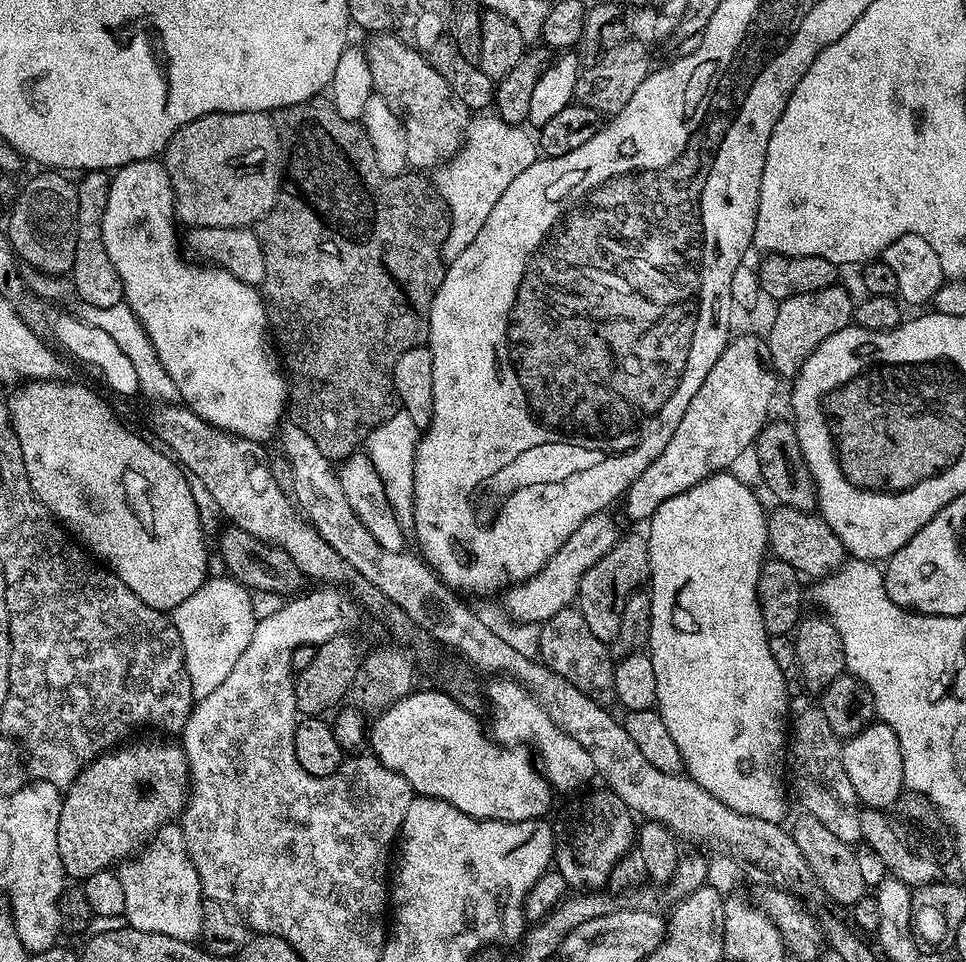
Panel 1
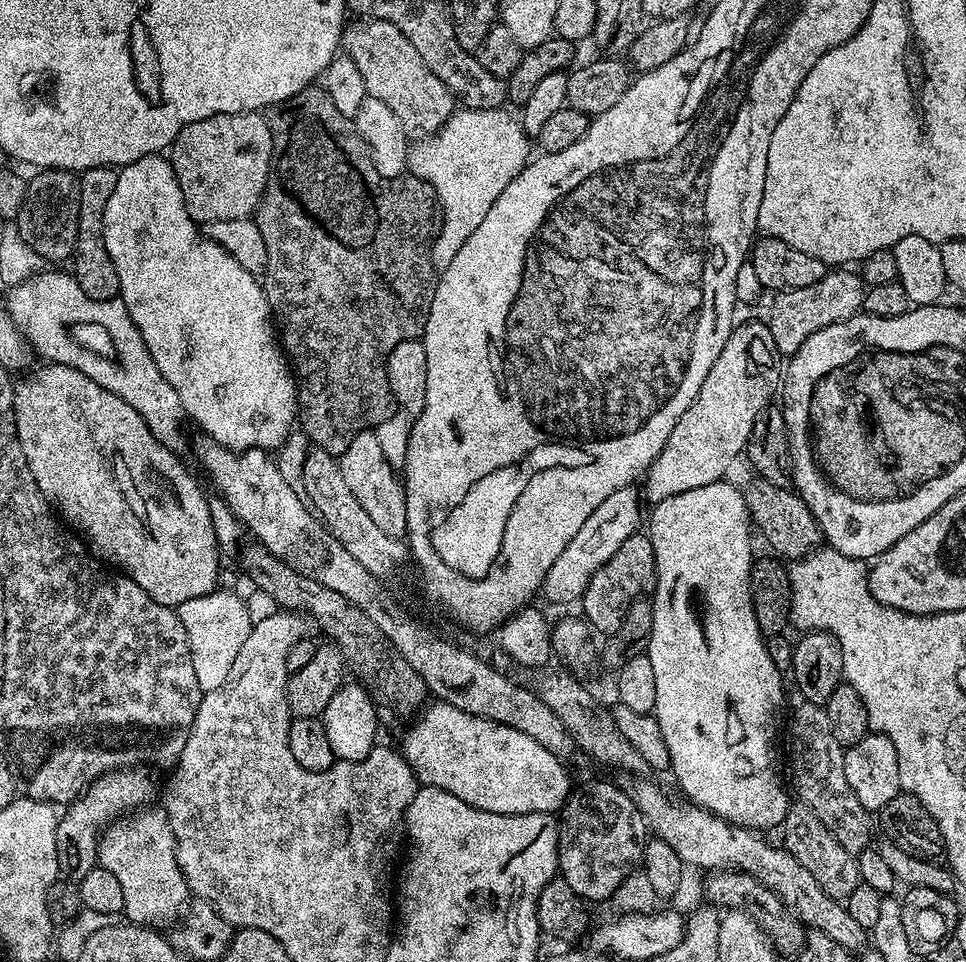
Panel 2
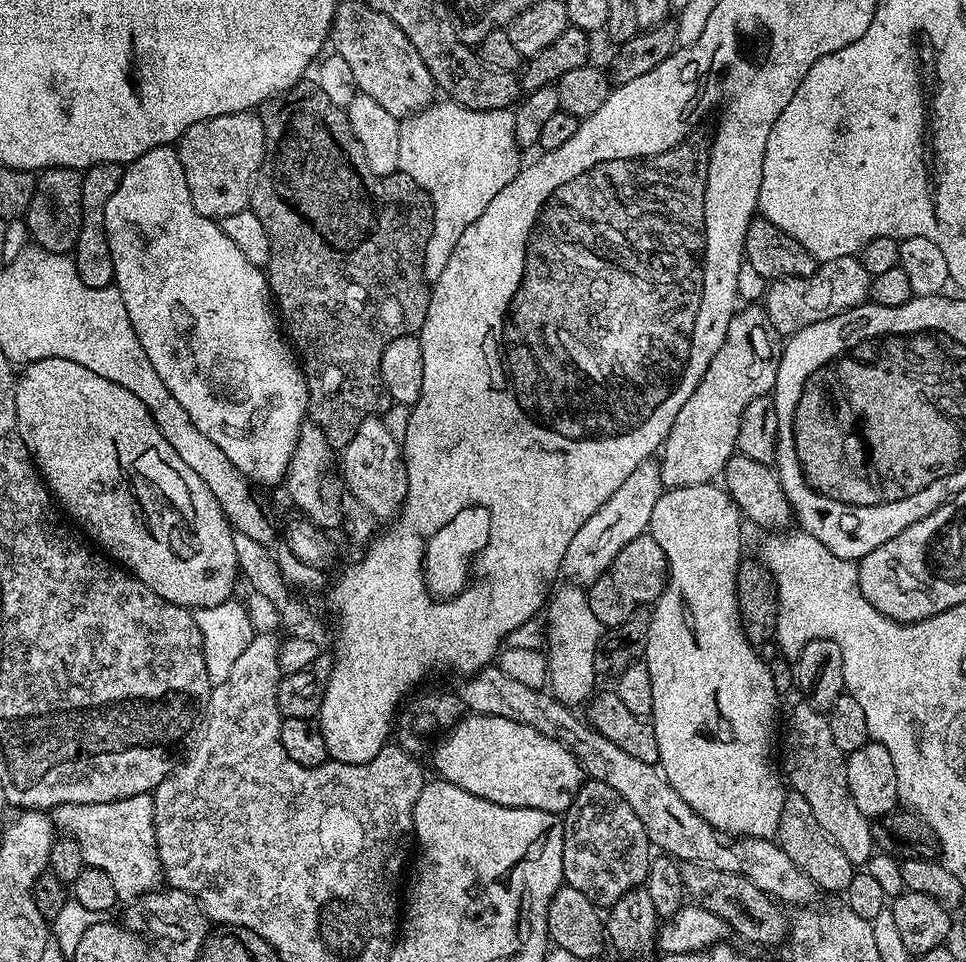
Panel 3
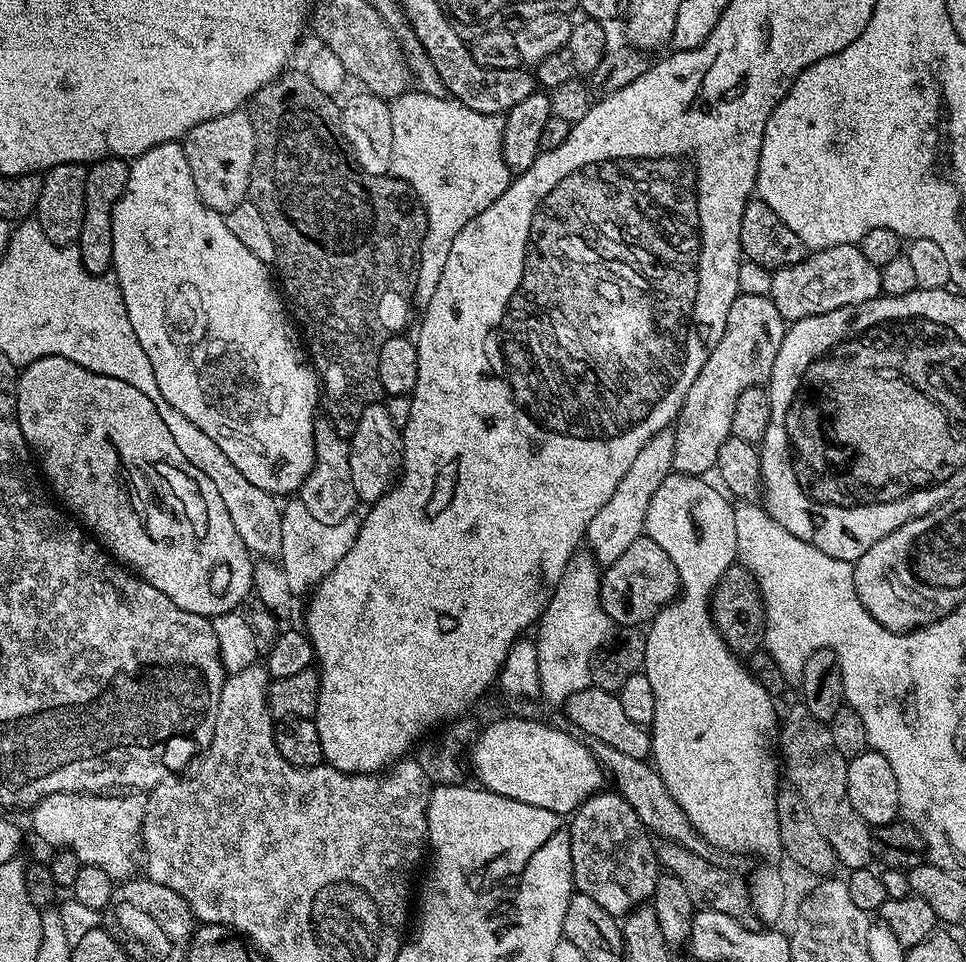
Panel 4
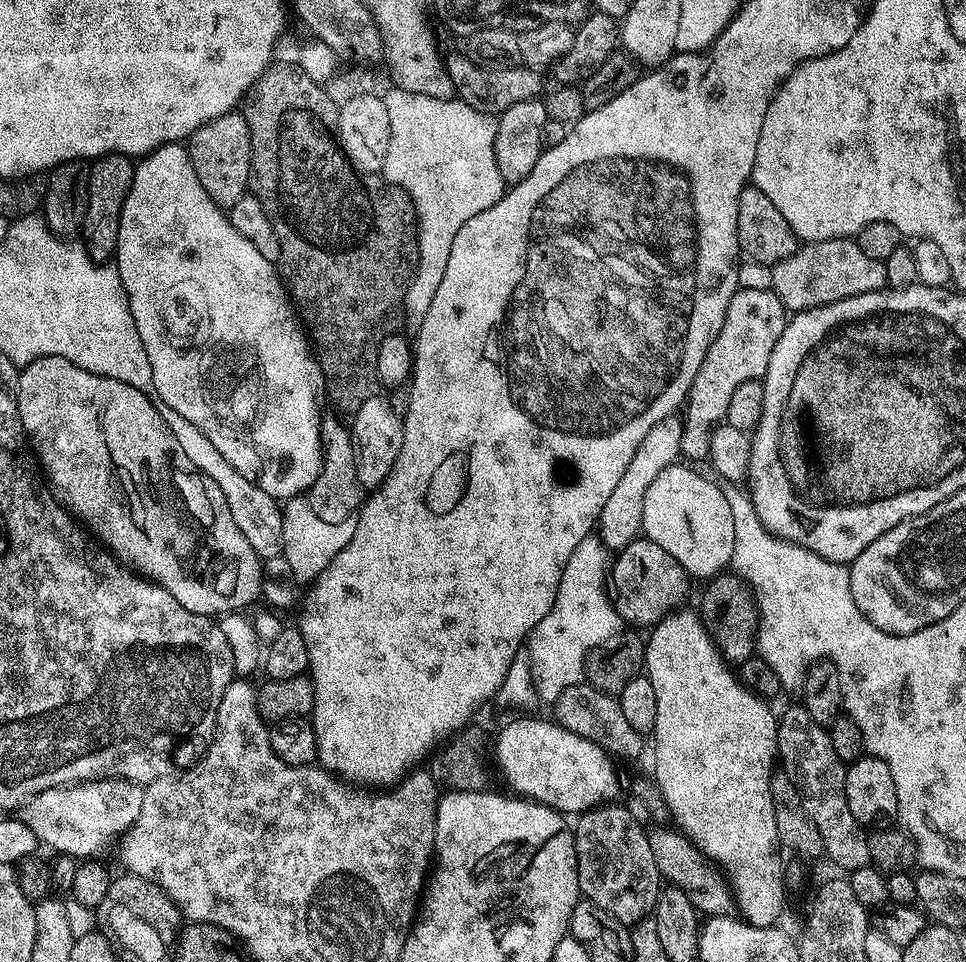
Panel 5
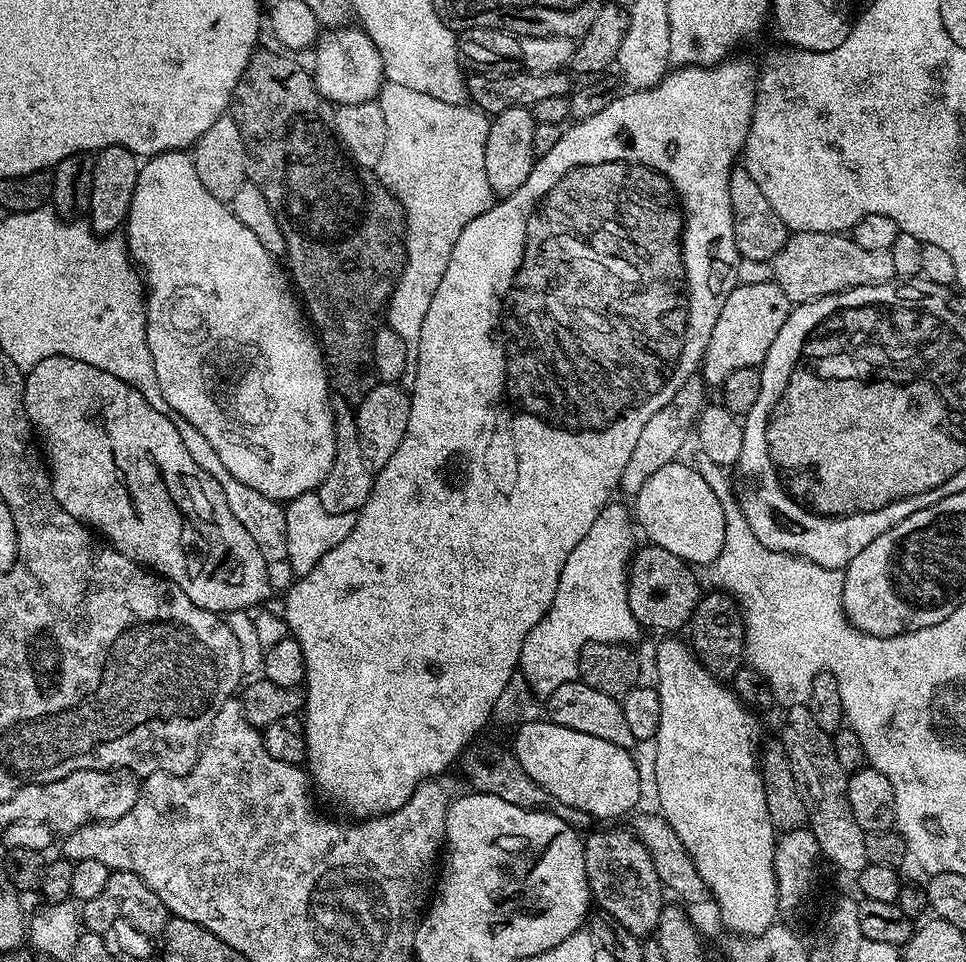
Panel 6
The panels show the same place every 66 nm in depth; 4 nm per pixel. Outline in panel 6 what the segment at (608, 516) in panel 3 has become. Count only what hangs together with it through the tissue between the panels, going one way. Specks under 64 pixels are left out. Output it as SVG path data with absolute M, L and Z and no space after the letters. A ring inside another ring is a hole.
M699 375L691 376L678 390L678 394L674 394L674 398L670 398L670 402L666 402L666 406L662 406L658 414L653 414L650 422L646 422L638 442L634 445L634 451L630 453L630 459L626 462L626 470L622 470L619 486L621 493L634 494L642 490L642 482L646 482L650 474L662 470L662 466L673 463L679 457L676 455L683 450L684 443L690 440L696 420L700 417L700 410L705 407L704 392L706 393L706 385L703 379Z

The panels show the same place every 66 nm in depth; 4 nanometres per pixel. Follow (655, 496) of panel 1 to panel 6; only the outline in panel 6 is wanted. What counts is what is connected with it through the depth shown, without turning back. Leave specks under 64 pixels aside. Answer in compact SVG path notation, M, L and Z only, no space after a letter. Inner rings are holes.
M773 279L754 284L737 283L726 302L722 302L722 314L718 314L718 322L714 322L714 331L710 333L710 342L706 342L702 361L705 385L709 389L719 389L726 378L734 374L734 370L759 368L793 307L792 301L782 294L782 286L778 286Z

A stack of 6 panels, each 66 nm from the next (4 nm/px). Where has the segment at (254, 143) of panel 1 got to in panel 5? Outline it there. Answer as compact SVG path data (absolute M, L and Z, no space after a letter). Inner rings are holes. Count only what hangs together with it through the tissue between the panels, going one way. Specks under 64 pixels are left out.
M233 110L206 122L186 141L188 157L202 182L202 190L212 201L227 210L249 191L252 175L252 147L250 130L246 126L243 111Z

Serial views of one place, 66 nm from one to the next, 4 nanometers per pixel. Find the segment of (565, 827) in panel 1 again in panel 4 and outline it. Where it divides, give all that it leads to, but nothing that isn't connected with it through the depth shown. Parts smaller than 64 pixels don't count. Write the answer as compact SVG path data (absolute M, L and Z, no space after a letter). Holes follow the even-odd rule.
M615 790L597 792L571 813L568 829L572 855L572 882L576 892L586 894L586 898L594 898L594 902L598 902L602 910L617 918L623 918L635 908L647 905L651 901L654 886L662 875L660 861L656 859L656 844L652 833L640 821L638 814L634 814L634 806L630 806L626 798L622 798Z

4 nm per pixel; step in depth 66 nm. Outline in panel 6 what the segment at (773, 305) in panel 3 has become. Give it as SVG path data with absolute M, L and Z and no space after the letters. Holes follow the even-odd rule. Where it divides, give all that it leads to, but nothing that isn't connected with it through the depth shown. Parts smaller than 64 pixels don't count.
M792 232L786 246L770 262L772 279L793 305L805 304L847 288L886 284L897 279L894 258L889 250L862 250L851 235L838 232Z

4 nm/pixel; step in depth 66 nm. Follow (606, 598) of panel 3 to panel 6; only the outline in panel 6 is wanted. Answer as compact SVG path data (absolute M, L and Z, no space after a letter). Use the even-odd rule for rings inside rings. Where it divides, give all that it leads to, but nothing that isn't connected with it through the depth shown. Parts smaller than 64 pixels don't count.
M651 542L635 549L632 563L628 566L628 608L632 611L631 619L641 629L657 628L660 634L672 634L675 628L689 623L698 606L702 589L696 581L693 569L682 558L670 554L670 550L662 550Z

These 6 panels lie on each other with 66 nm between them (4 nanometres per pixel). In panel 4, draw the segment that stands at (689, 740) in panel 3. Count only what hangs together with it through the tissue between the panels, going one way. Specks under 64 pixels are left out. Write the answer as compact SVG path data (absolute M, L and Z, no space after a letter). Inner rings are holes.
M679 474L667 476L650 498L650 510L646 514L646 522L644 523L648 537L654 542L658 542L658 546L662 546L662 550L666 550L666 554L670 554L670 562L674 562L680 579L680 595L651 620L647 625L644 638L646 658L642 671L646 674L646 678L650 678L650 687L654 690L654 718L650 725L652 738L650 760L662 778L662 782L666 782L666 790L670 790L670 798L674 798L674 802L682 808L682 814L686 814L686 818L692 823L692 829L708 845L713 849L721 848L724 852L745 852L748 856L761 856L762 859L768 860L771 856L777 855L779 857L782 852L780 831L778 830L778 806L776 805L776 789L778 787L778 781L776 781L776 768L778 772L777 701L752 677L745 661L729 650L728 644L722 639L716 624L712 621L710 601L714 595L715 586L722 578L722 574L726 574L730 565L737 563L738 557L736 555L736 535L734 534L733 501L715 483L713 483L714 485L707 484L706 481L707 479L699 476L681 476Z

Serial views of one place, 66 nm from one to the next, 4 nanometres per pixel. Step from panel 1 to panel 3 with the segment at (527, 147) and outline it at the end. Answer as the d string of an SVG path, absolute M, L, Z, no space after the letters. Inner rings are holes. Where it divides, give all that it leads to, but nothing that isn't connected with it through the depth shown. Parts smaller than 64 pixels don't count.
M433 102L421 112L406 116L400 120L400 141L398 142L399 171L403 175L414 178L422 190L430 198L434 206L434 230L430 234L430 242L426 242L426 258L424 259L424 278L435 282L446 270L446 262L450 262L450 254L454 254L454 246L458 246L458 238L494 202L494 197L520 173L522 149L516 143L515 111L502 110L470 110L455 102Z

